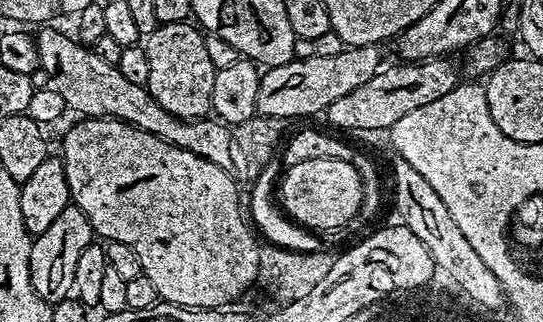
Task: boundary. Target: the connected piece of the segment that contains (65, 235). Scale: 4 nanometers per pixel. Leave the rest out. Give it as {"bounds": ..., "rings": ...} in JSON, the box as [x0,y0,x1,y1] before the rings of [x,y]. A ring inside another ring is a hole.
{"bounds":[30,203,94,306],"rings":[[[68,203],[66,210],[54,218],[54,223],[41,236],[32,240],[30,250],[30,282],[46,303],[53,306],[73,295],[76,283],[74,270],[78,270],[78,258],[82,258],[82,250],[94,243],[94,233],[90,218],[86,218],[83,210],[74,203]]]}

